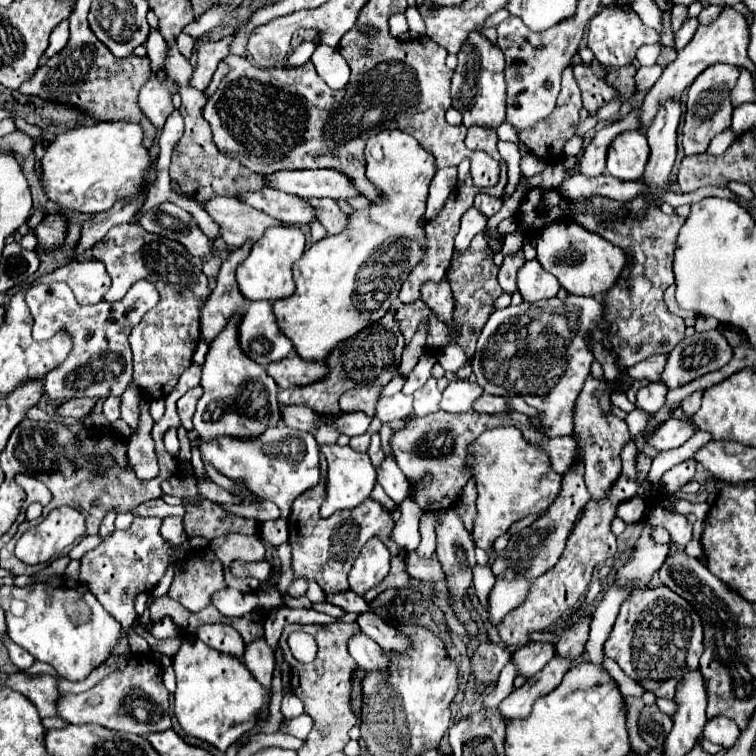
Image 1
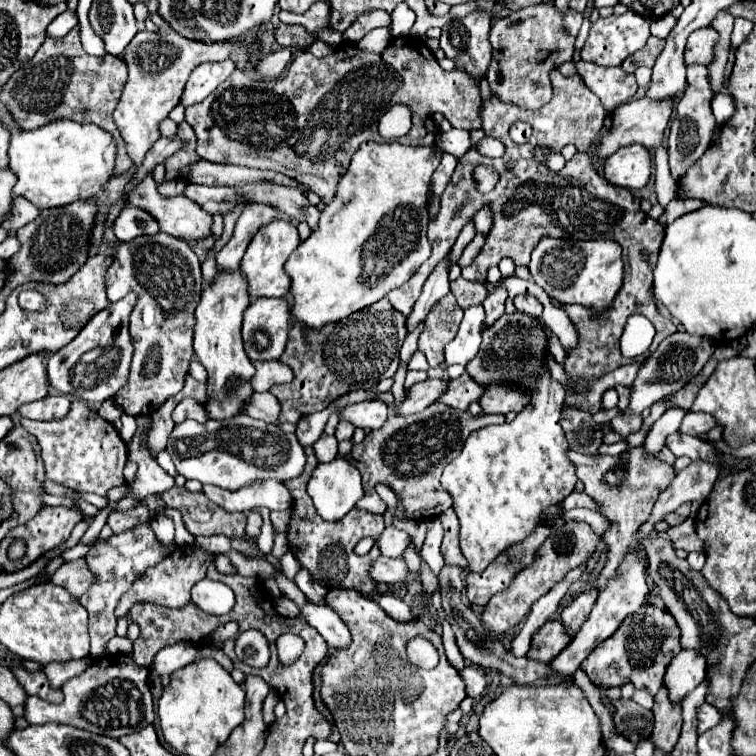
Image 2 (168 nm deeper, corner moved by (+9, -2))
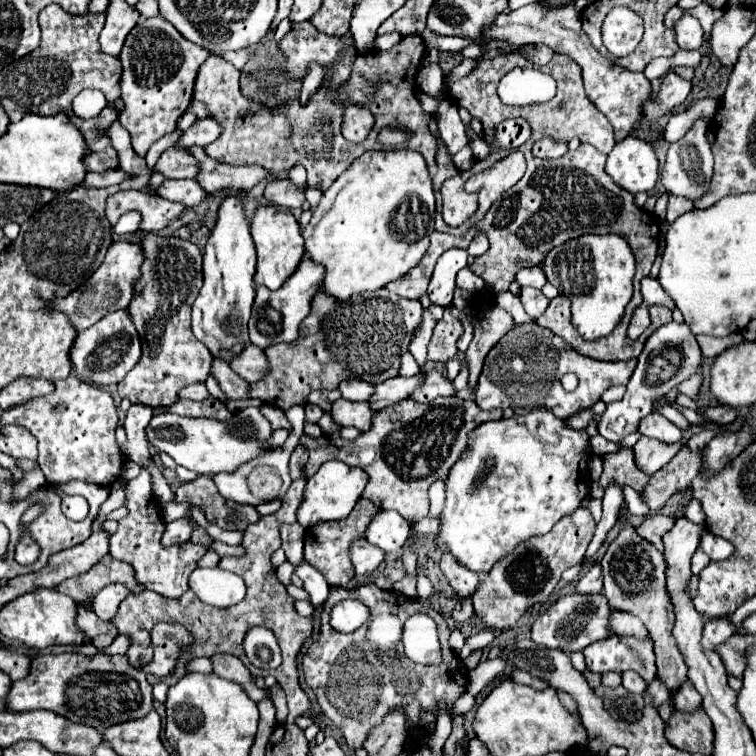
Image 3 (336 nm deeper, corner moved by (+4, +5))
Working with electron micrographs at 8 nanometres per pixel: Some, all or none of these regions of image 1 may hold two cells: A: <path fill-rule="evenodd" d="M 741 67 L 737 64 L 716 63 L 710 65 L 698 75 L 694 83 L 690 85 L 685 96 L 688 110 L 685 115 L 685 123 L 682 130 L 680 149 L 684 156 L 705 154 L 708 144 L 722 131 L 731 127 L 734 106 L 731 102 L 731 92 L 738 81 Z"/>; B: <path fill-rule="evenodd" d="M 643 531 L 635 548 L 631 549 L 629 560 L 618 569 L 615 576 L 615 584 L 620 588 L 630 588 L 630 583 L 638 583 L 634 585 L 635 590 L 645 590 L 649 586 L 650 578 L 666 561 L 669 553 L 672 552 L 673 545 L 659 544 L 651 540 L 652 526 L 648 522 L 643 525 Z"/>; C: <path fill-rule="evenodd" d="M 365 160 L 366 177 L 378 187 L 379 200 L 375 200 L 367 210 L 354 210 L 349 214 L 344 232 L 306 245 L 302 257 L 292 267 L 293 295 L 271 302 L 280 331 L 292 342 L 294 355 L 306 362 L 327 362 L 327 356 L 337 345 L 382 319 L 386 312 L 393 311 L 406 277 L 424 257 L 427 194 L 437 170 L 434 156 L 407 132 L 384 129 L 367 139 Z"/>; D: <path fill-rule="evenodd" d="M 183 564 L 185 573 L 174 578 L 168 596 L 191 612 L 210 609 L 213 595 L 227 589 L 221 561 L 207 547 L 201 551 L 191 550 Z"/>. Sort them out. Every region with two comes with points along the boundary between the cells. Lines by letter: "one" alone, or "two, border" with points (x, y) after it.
A: one
B: one
C: one
D: one

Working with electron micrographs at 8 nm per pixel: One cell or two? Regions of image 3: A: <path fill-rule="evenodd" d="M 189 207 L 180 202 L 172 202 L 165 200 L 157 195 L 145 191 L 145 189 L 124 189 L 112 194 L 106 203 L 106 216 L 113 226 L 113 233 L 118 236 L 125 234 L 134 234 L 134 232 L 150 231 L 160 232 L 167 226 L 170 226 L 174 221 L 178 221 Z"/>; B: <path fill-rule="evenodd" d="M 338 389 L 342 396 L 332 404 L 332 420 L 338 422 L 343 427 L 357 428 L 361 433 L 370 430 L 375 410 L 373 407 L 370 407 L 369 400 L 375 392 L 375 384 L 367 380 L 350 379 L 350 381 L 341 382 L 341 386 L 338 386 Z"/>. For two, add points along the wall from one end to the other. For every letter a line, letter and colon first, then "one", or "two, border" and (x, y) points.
A: two, border (114, 227), (117, 220), (126, 211), (135, 209), (141, 215), (139, 229)
B: two, border (341, 397), (351, 400), (368, 401)

